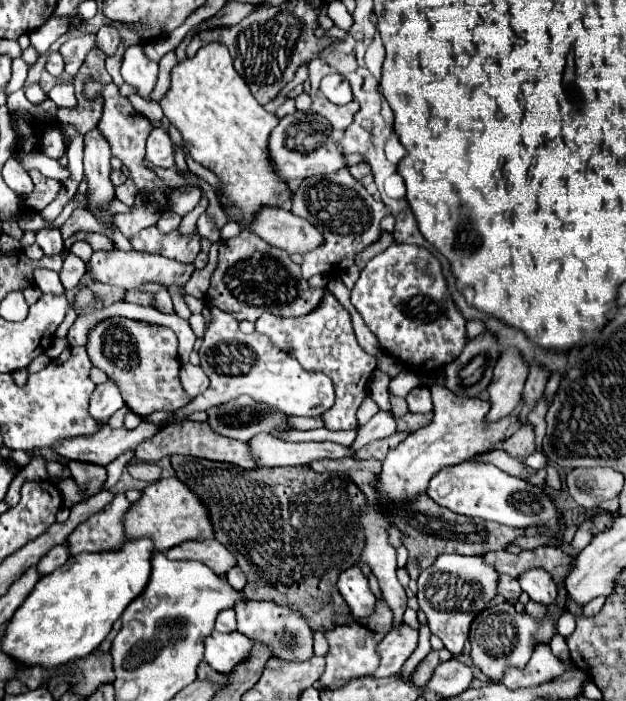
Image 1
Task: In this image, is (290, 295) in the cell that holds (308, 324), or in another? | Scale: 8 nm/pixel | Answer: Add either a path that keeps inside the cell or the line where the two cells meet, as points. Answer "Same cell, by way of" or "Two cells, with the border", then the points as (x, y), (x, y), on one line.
Two cells, with the border (255, 323), (266, 312), (288, 318), (308, 315), (312, 313), (312, 310), (316, 309), (316, 306), (320, 305), (326, 290)

